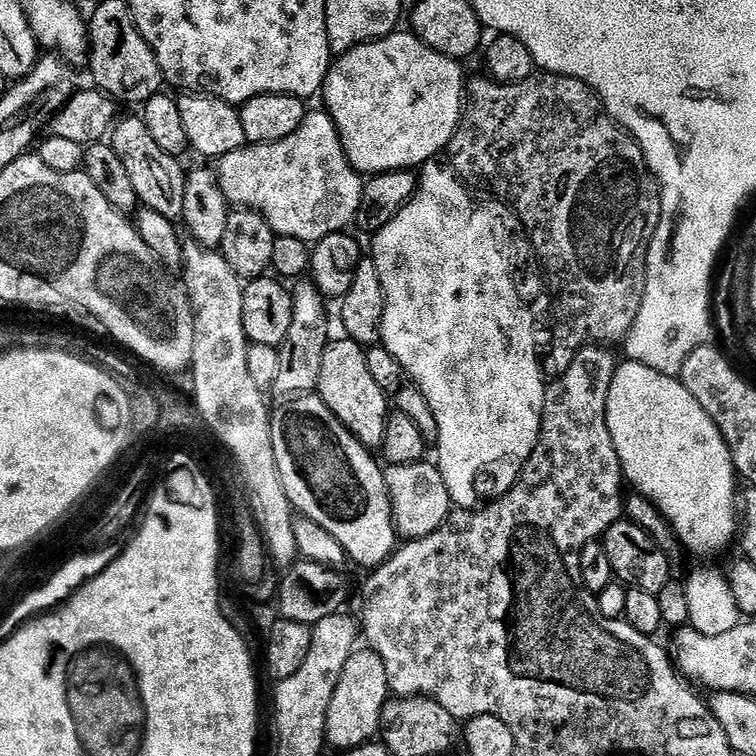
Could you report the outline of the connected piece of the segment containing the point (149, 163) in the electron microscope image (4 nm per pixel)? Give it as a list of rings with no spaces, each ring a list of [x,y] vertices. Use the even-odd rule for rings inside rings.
[[[139,115],[117,119],[110,132],[110,143],[114,154],[126,165],[130,173],[130,182],[134,182],[136,199],[143,207],[158,210],[167,220],[179,221],[184,215],[184,199],[186,198],[186,168],[175,156],[166,154],[154,143],[150,130],[146,130],[146,122]]]

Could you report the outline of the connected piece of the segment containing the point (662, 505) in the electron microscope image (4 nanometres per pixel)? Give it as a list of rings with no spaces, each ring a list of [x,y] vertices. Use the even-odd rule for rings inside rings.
[[[637,360],[621,363],[610,382],[606,422],[620,459],[623,479],[627,483],[629,480],[636,487],[633,489],[661,512],[681,545],[728,544],[731,540],[733,543],[738,532],[738,512],[732,509],[738,504],[738,473],[718,426],[710,414],[698,406],[698,398],[686,390],[680,379],[658,374],[658,370],[650,370],[650,366],[639,364]]]

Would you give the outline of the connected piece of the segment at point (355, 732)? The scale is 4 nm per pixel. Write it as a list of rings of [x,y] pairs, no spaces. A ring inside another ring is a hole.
[[[353,651],[346,662],[346,670],[342,670],[342,678],[338,678],[334,698],[330,698],[330,710],[326,714],[324,731],[324,739],[329,749],[358,748],[362,744],[369,743],[380,731],[382,710],[390,699],[386,666],[382,666],[382,658],[378,658],[376,652],[360,651]]]

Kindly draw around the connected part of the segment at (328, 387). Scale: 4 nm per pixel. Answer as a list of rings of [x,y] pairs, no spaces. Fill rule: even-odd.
[[[347,338],[329,339],[322,354],[322,374],[318,395],[325,406],[359,438],[364,447],[376,450],[383,445],[386,434],[386,422],[390,411],[390,400],[374,382],[368,365],[368,354],[365,345]]]

